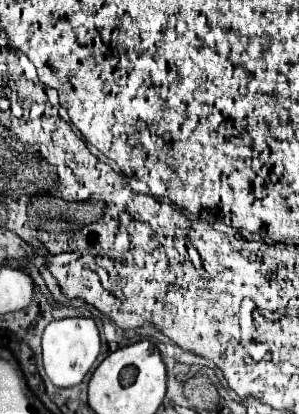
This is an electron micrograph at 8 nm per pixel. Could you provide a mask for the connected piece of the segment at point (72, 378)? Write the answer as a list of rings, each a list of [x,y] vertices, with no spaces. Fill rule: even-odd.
[[[72,317],[72,319],[60,319],[52,321],[42,335],[42,351],[44,351],[44,369],[50,381],[60,387],[74,387],[84,381],[92,365],[96,363],[100,355],[100,335],[94,319],[90,317]]]

